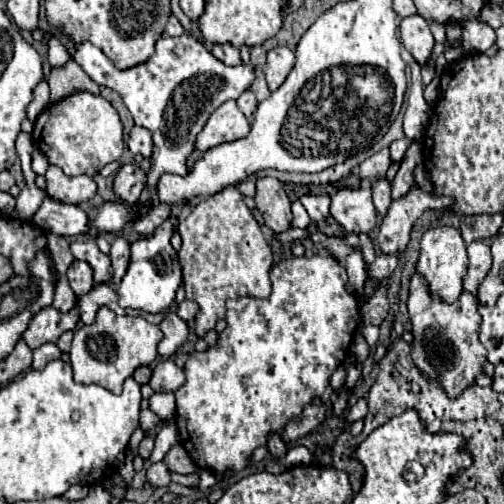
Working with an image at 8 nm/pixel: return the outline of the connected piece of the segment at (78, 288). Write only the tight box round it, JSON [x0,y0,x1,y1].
[68,260,94,296]

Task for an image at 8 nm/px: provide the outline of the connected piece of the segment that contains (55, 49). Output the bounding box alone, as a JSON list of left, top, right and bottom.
[48,34,70,66]

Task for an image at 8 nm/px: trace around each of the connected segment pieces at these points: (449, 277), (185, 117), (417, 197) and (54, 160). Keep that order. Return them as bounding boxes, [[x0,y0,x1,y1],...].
[[416,224,468,302],[72,34,254,192],[378,184,454,254],[32,90,124,176]]

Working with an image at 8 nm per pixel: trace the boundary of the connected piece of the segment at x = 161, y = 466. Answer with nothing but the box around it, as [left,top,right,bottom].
[146,462,170,488]

